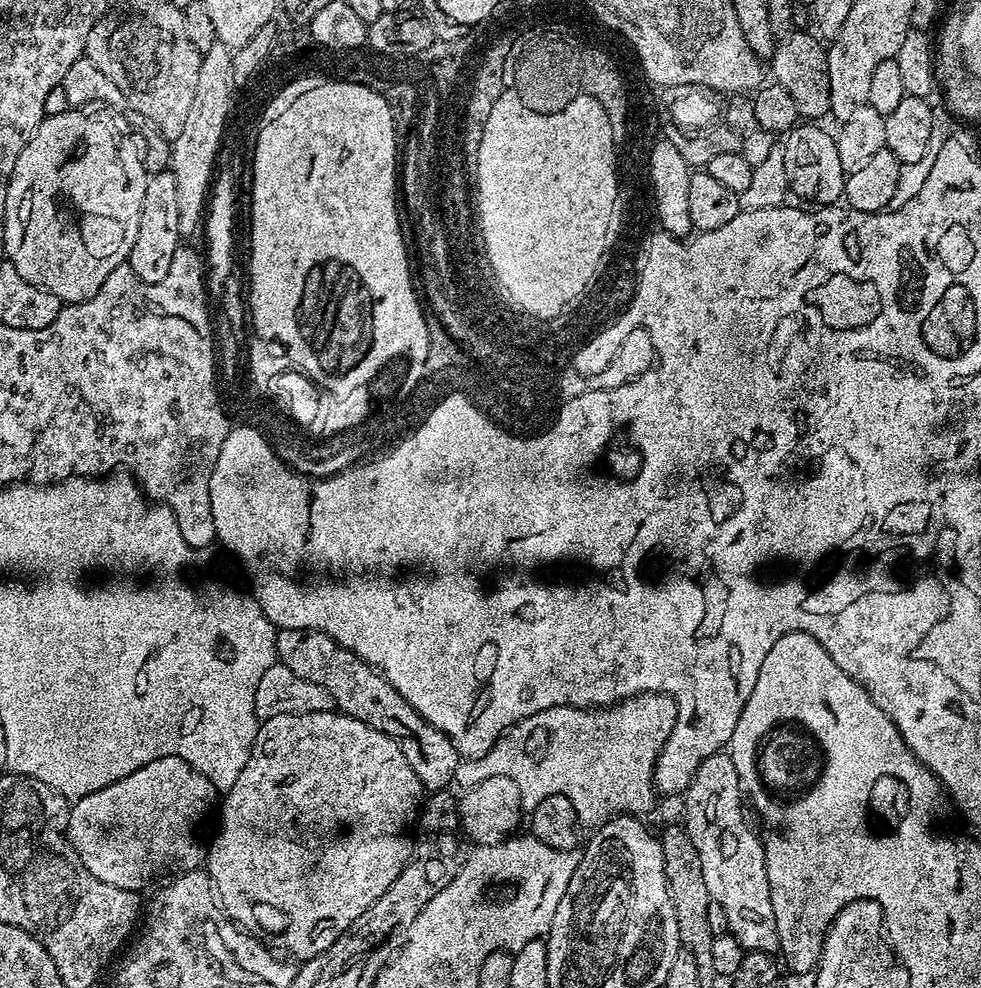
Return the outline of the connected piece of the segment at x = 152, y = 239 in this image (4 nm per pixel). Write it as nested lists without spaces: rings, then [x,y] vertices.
[[[171,170],[151,173],[146,182],[146,194],[142,197],[142,214],[138,218],[138,238],[134,238],[134,246],[126,263],[142,282],[147,284],[162,282],[162,278],[170,274],[170,262],[174,262],[174,250],[178,250],[181,246],[182,237],[178,230],[178,182],[174,180]]]

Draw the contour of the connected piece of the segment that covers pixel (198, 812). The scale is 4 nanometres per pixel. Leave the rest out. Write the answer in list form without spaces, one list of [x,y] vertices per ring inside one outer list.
[[[160,756],[154,762],[146,762],[146,766],[126,774],[126,778],[118,778],[118,782],[110,782],[110,786],[102,786],[102,790],[94,790],[94,794],[86,794],[81,800],[75,801],[68,814],[68,840],[78,854],[78,858],[82,858],[82,866],[86,866],[86,870],[90,870],[90,874],[94,874],[94,878],[107,882],[110,886],[118,886],[127,892],[139,893],[140,887],[147,880],[154,879],[159,872],[164,872],[167,868],[174,867],[175,864],[188,864],[195,858],[196,831],[199,830],[200,823],[203,822],[204,815],[207,814],[208,807],[212,804],[212,795],[214,795],[212,783],[198,770],[194,770],[194,766],[190,766],[177,756]]]

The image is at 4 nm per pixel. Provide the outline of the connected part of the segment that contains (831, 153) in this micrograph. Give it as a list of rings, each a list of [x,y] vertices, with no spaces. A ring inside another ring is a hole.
[[[800,122],[782,140],[788,190],[812,206],[832,206],[844,195],[846,173],[838,160],[835,135],[816,122]],[[837,199],[837,200],[836,200]],[[812,203],[812,204],[811,204]]]

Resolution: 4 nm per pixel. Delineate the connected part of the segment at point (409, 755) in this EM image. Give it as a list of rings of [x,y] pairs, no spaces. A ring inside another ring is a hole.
[[[281,628],[276,633],[276,658],[279,663],[286,666],[286,670],[298,674],[298,678],[306,678],[306,682],[314,682],[314,686],[325,688],[330,694],[330,698],[334,698],[339,711],[358,718],[362,722],[366,722],[366,726],[374,726],[378,730],[382,730],[382,734],[394,738],[394,742],[398,742],[402,755],[406,758],[406,762],[410,762],[410,770],[414,770],[414,774],[418,774],[418,778],[429,793],[447,789],[448,783],[450,785],[453,783],[458,757],[450,738],[446,738],[446,734],[442,734],[442,730],[438,730],[430,722],[426,722],[426,718],[422,718],[422,714],[418,714],[418,710],[414,710],[414,706],[410,706],[410,702],[406,702],[406,698],[402,698],[402,694],[398,694],[394,690],[394,686],[390,686],[390,682],[386,682],[384,676],[381,676],[365,660],[358,659],[349,648],[342,647],[338,642],[330,639],[326,633],[319,632],[316,628]]]

